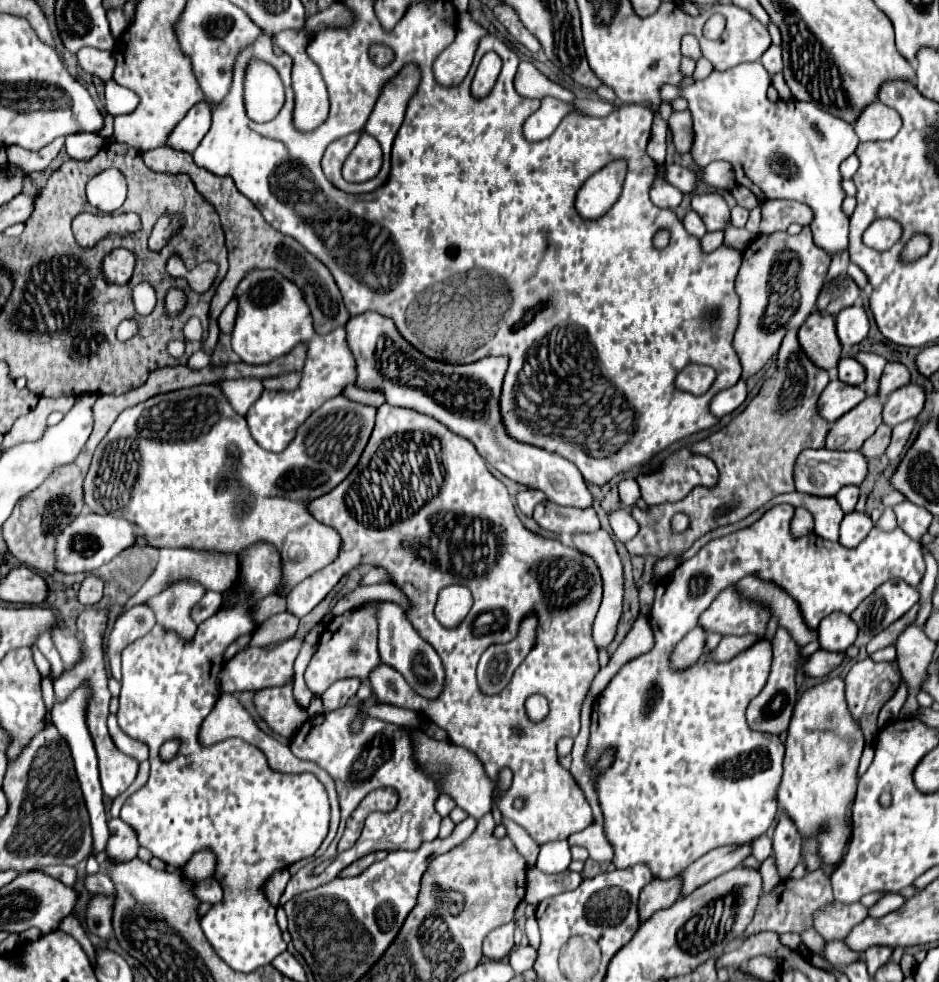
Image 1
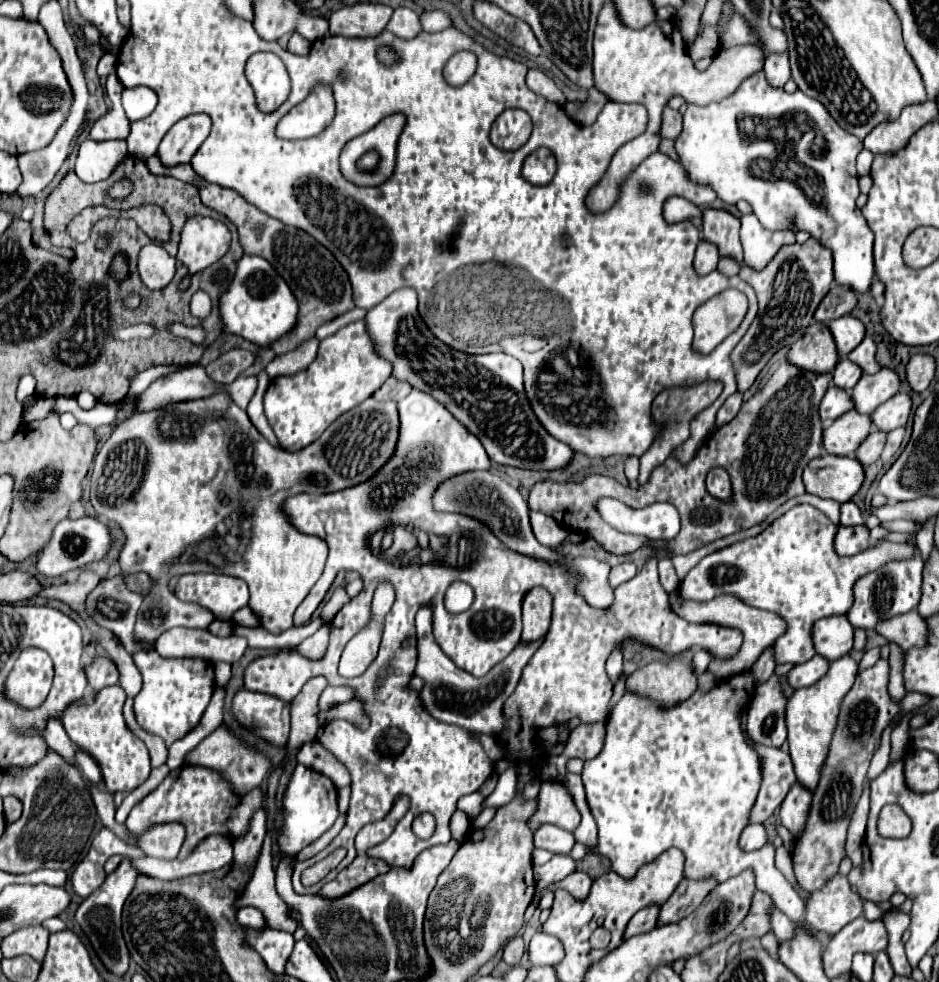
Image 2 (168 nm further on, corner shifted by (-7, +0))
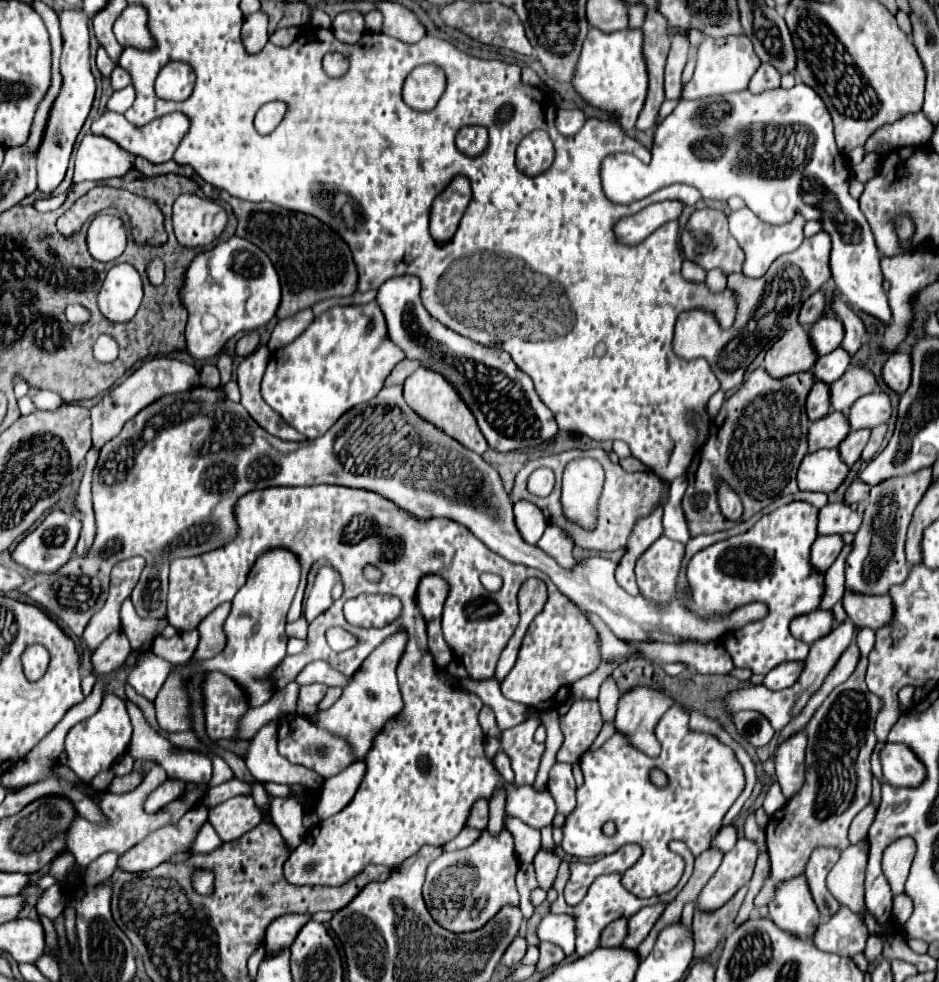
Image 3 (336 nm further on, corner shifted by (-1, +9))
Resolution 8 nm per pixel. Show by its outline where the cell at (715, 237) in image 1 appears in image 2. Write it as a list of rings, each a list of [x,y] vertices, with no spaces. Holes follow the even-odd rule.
[[[701,240],[697,246],[697,252],[695,252],[695,272],[699,276],[705,276],[717,268],[717,262],[719,262],[717,248],[713,248],[713,244],[705,244]]]

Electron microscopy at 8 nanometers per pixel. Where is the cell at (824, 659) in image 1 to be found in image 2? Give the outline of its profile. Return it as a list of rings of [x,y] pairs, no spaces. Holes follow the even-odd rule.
[[[813,656],[809,662],[803,662],[803,664],[797,664],[789,670],[787,674],[787,684],[791,688],[805,688],[805,686],[811,686],[815,684],[821,676],[825,676],[829,668],[829,662],[821,656]]]

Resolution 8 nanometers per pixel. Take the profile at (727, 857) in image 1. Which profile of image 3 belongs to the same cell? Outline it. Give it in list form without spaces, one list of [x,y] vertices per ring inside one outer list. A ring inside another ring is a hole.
[[[657,903],[657,905],[651,905],[651,907],[643,907],[643,911],[637,911],[637,915],[631,917],[631,921],[629,921],[629,933],[623,941],[623,947],[637,949],[639,943],[649,935],[655,921],[665,911],[665,907],[667,907],[667,903]]]

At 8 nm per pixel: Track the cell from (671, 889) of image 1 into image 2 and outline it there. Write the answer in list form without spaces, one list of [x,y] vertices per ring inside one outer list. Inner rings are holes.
[[[649,906],[649,908],[643,908],[641,912],[637,912],[627,928],[625,928],[625,940],[631,938],[631,936],[637,936],[637,934],[645,934],[649,930],[655,928],[655,920],[657,920],[657,912],[659,912],[659,906]]]

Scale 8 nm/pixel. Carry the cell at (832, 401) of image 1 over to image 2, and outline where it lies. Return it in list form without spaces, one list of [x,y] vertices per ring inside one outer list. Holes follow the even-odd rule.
[[[829,386],[829,390],[821,400],[819,414],[821,414],[821,420],[827,422],[827,420],[837,420],[851,408],[853,408],[853,402],[849,402],[849,394],[837,386]]]

